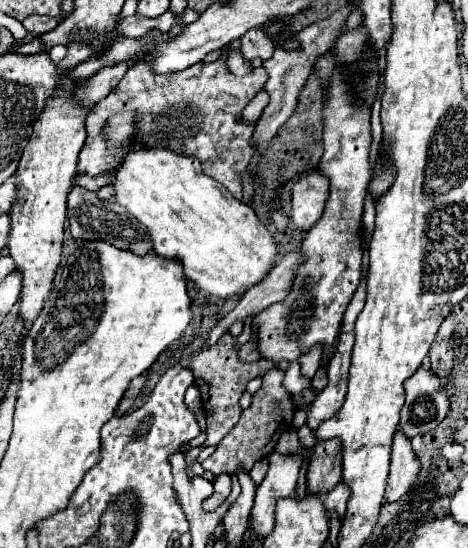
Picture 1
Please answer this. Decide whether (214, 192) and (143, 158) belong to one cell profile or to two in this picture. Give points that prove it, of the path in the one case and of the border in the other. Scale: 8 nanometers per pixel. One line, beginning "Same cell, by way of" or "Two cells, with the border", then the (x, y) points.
Same cell, by way of (191, 197)

